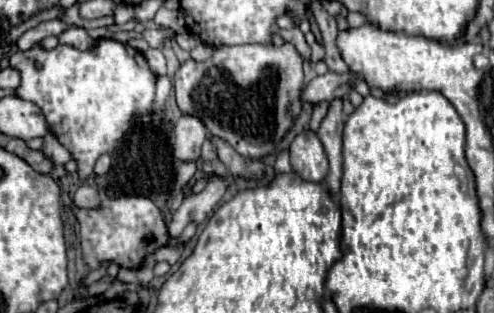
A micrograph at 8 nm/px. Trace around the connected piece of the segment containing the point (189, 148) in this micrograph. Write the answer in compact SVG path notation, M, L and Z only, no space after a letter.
M183 115L175 125L173 155L179 161L199 161L201 145L207 139L207 131L197 117Z

